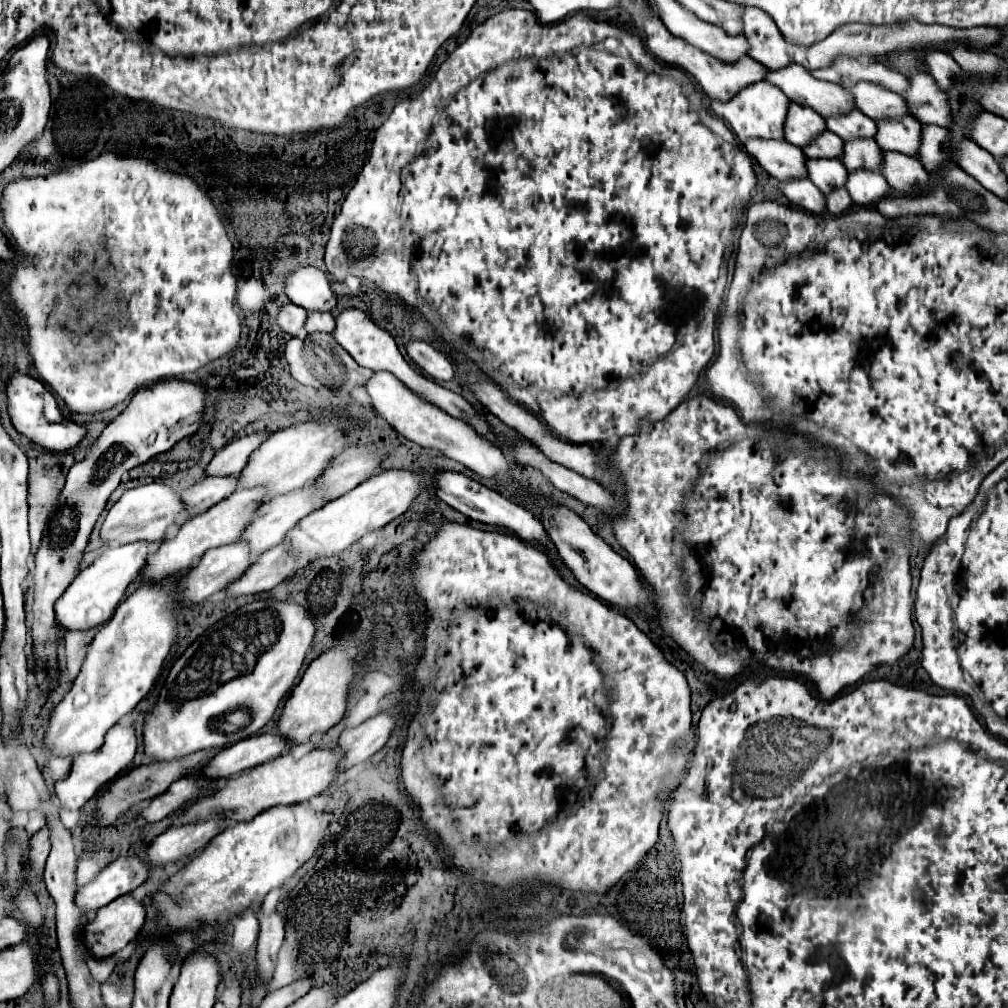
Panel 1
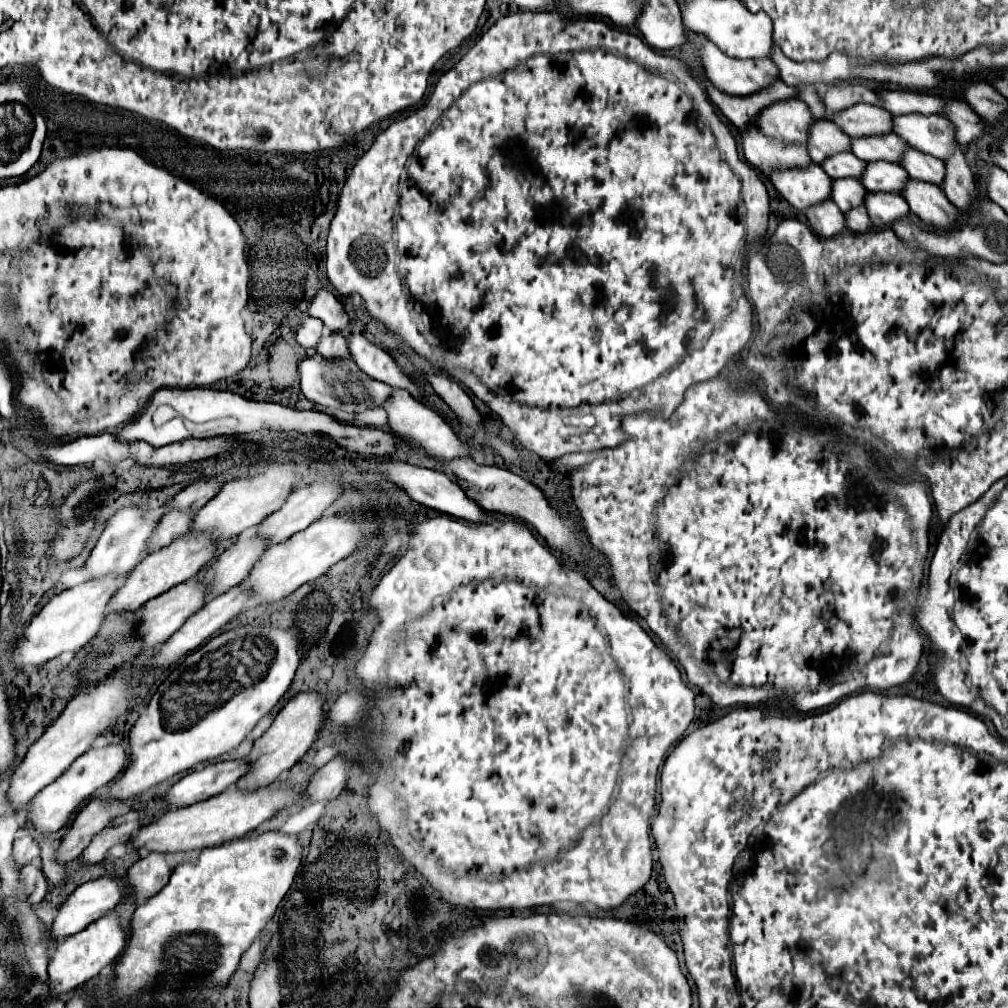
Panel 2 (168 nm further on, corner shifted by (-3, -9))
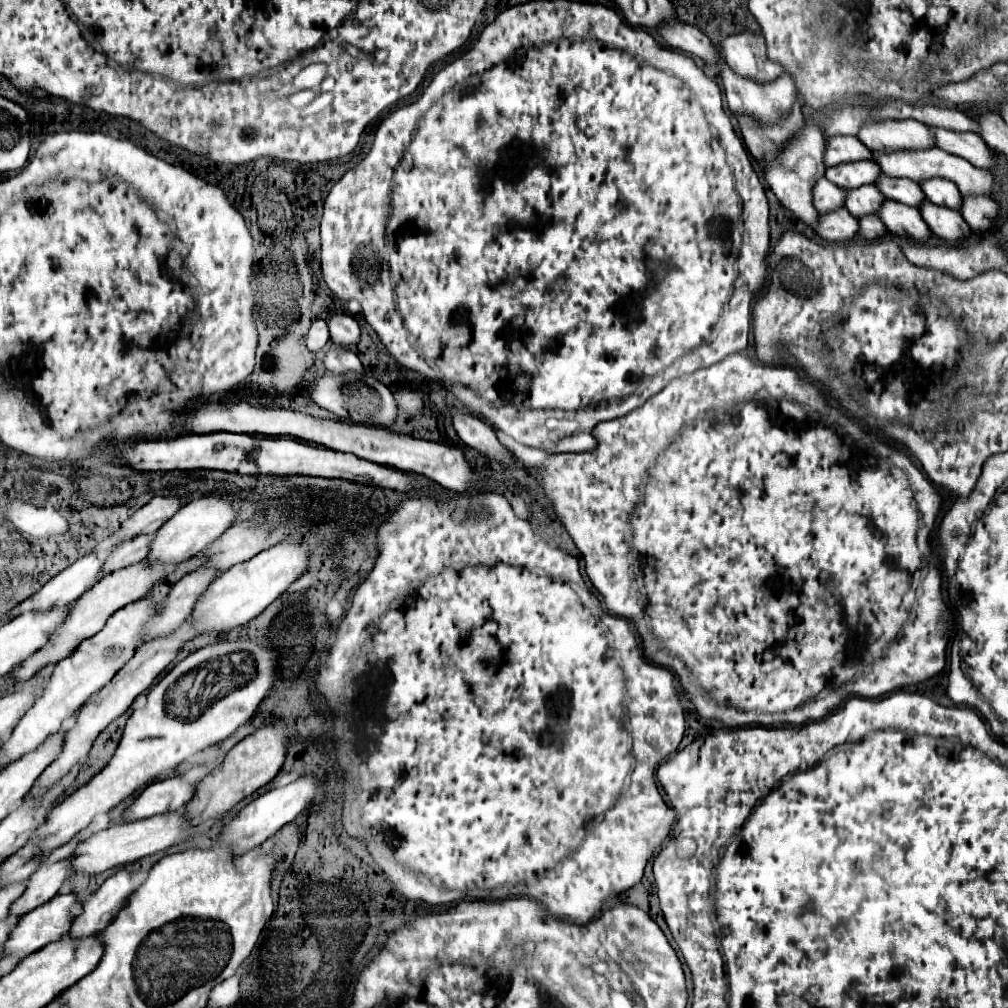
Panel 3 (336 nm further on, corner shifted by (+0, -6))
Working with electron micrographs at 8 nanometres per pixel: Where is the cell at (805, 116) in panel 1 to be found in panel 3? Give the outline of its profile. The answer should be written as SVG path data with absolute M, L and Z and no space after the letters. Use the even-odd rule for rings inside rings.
M830 137L826 145L826 155L824 161L828 167L840 165L840 163L850 163L850 161L872 161L872 151L862 145L858 137Z

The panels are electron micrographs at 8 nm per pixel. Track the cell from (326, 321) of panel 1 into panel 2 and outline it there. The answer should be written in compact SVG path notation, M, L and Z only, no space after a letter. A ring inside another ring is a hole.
M325 332L319 340L319 344L315 346L315 350L323 358L351 358L349 348L347 348L347 340L339 332Z

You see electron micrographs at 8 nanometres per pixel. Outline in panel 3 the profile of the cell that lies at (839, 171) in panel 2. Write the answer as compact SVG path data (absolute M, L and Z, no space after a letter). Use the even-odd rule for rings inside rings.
M856 161L842 163L826 169L826 179L842 189L858 189L862 185L872 185L882 175L876 161Z

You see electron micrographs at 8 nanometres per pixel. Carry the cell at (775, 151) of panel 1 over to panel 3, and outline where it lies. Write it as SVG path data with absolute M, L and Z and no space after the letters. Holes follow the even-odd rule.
M822 177L816 183L816 187L814 187L814 207L822 215L844 207L844 201L846 201L846 191L838 189L834 183L826 181L826 177Z

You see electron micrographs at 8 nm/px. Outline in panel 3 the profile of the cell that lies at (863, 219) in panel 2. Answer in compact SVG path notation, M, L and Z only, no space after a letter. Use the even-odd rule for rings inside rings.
M866 215L866 217L858 219L858 223L860 223L860 231L858 231L860 237L864 237L868 241L872 241L876 237L880 239L880 237L884 237L888 233L886 225L876 215Z

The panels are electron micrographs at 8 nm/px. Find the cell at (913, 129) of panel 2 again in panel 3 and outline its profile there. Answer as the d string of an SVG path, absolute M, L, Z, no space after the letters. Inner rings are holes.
M932 129L936 135L936 147L940 147L946 153L964 157L978 169L994 169L996 161L980 135L976 133L956 133L946 129Z

